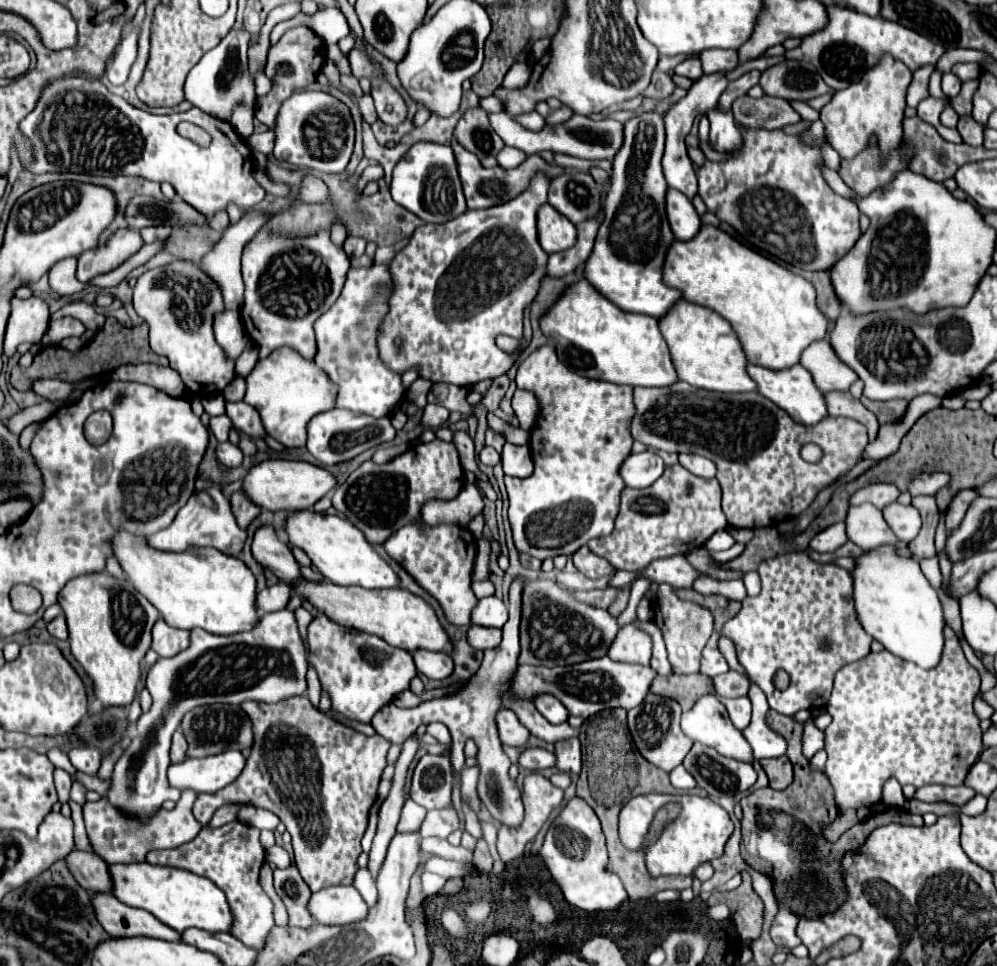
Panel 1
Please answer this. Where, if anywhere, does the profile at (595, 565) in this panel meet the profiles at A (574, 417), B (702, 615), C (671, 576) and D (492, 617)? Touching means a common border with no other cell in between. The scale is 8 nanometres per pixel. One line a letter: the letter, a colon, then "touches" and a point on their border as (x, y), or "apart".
A: touches (578, 548)
B: apart
C: apart
D: apart

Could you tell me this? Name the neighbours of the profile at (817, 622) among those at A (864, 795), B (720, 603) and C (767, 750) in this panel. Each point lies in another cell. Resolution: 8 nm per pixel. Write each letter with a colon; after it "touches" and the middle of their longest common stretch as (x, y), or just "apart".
A: touches (837, 672)
B: touches (731, 618)
C: touches (762, 690)

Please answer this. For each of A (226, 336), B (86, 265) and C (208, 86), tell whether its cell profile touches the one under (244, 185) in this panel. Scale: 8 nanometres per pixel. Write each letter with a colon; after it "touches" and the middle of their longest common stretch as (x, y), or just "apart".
A: apart
B: apart
C: touches (208, 113)

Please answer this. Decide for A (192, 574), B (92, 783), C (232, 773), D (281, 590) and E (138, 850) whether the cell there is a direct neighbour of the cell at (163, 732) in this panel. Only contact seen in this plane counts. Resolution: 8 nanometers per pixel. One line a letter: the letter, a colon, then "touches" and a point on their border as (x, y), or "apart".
A: touches (226, 634)
B: touches (108, 787)
C: touches (168, 779)
D: touches (272, 611)
E: touches (117, 808)

